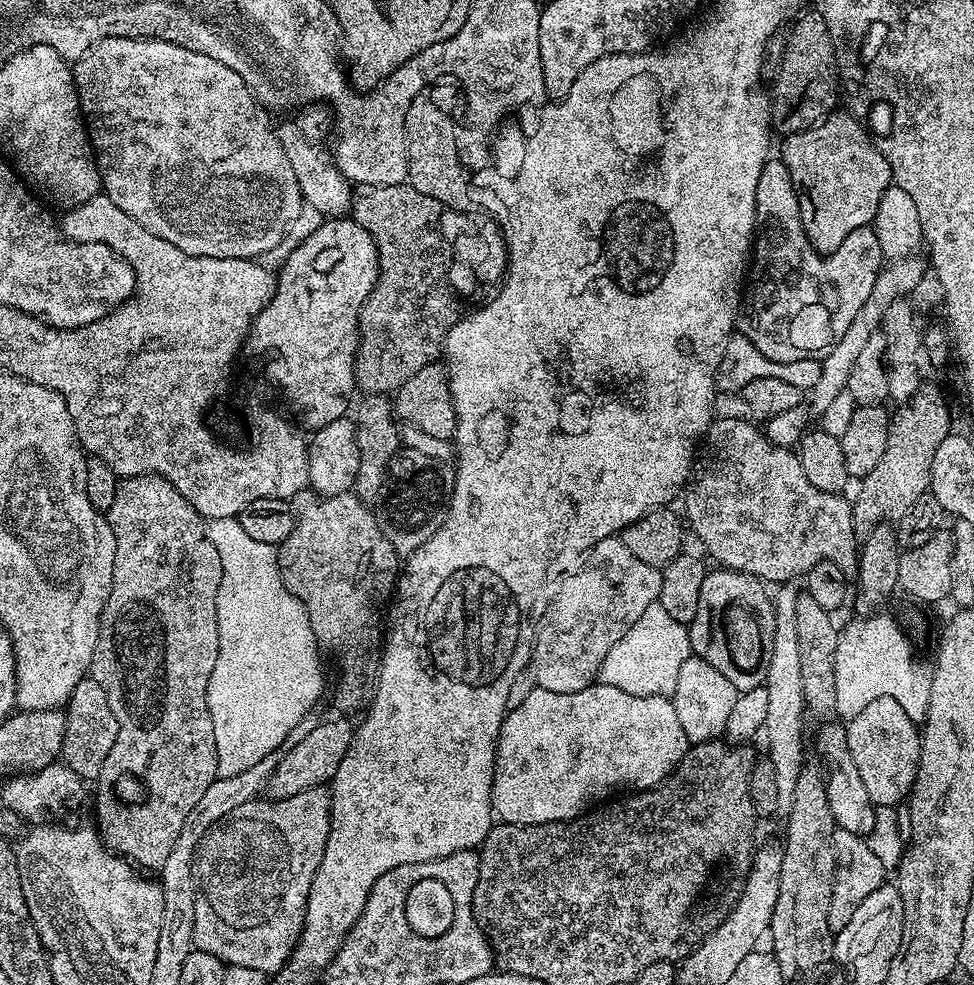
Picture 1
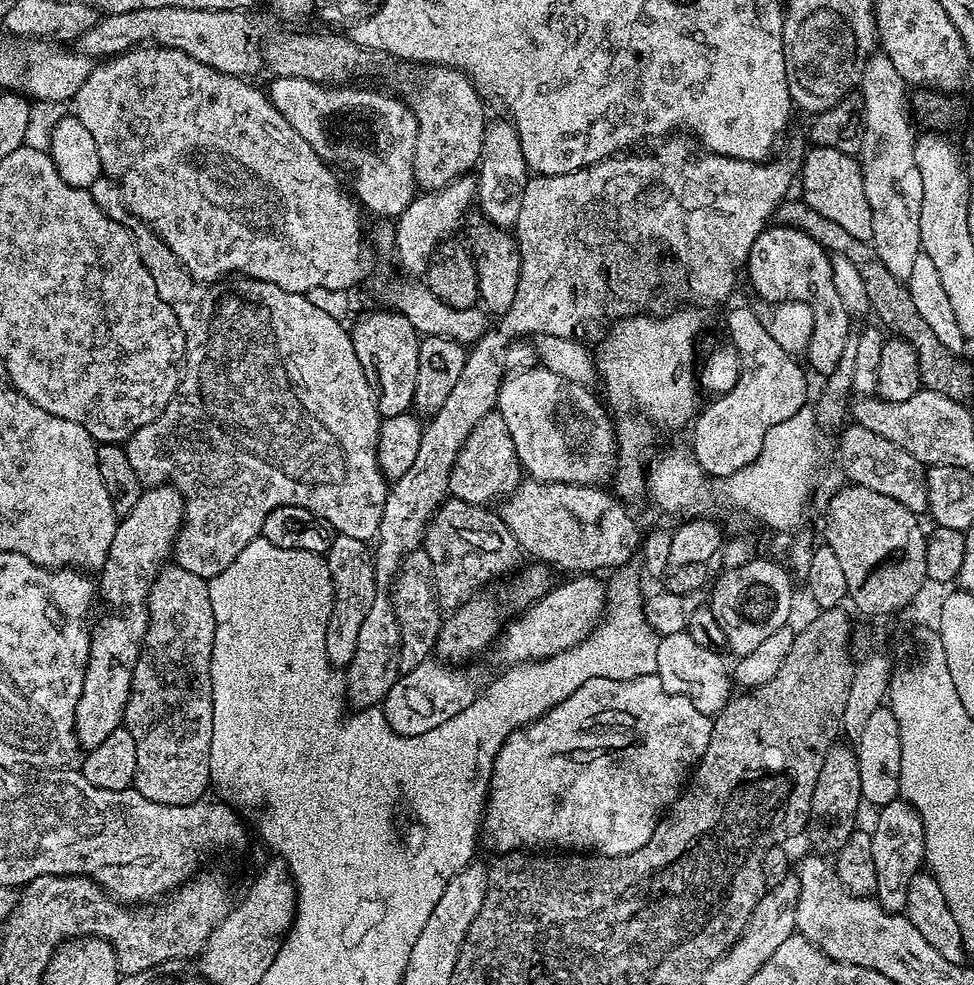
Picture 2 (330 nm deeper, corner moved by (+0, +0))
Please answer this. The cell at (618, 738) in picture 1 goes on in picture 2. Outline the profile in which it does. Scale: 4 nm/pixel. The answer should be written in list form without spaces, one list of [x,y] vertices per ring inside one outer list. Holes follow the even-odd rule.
[[[639,676],[629,680],[614,678],[590,678],[590,682],[582,682],[570,698],[558,702],[549,712],[537,720],[518,728],[510,733],[502,750],[498,750],[494,770],[492,771],[492,786],[488,789],[488,802],[484,809],[482,821],[482,840],[493,848],[493,853],[519,852],[521,850],[571,850],[573,853],[595,854],[597,856],[625,856],[634,854],[634,850],[642,850],[646,842],[655,834],[660,825],[660,817],[668,811],[668,807],[680,796],[686,781],[691,777],[699,764],[702,754],[708,749],[710,730],[713,717],[702,714],[696,709],[690,698],[668,692],[662,686],[659,676]]]

